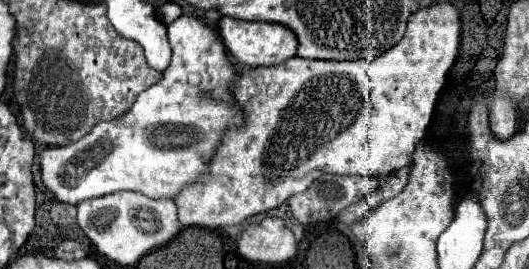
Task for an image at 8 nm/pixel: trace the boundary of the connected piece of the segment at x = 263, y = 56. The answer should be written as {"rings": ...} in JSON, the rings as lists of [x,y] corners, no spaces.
{"rings":[[[222,18],[220,32],[222,32],[222,42],[224,42],[228,54],[246,66],[276,66],[276,64],[282,64],[284,60],[296,56],[296,36],[292,30],[282,28],[282,24],[244,22],[244,20],[236,20],[236,18]]]}

